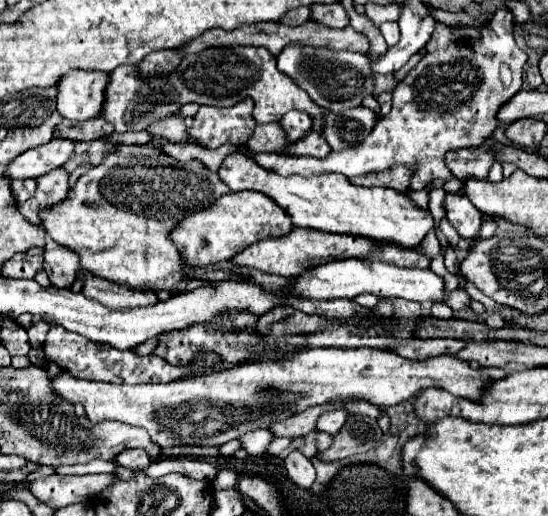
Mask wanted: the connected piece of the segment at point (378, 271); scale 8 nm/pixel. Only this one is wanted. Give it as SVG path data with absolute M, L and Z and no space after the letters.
M344 259L344 261L330 261L324 265L318 265L316 269L310 269L296 279L292 293L308 299L338 299L338 297L354 299L356 295L362 295L362 293L374 293L378 297L402 297L418 303L424 303L424 301L446 303L454 313L468 309L472 303L472 297L462 287L454 291L446 291L444 279L436 275L432 269L418 269L418 267L408 269L408 267L398 267L392 263L368 261L368 259Z

